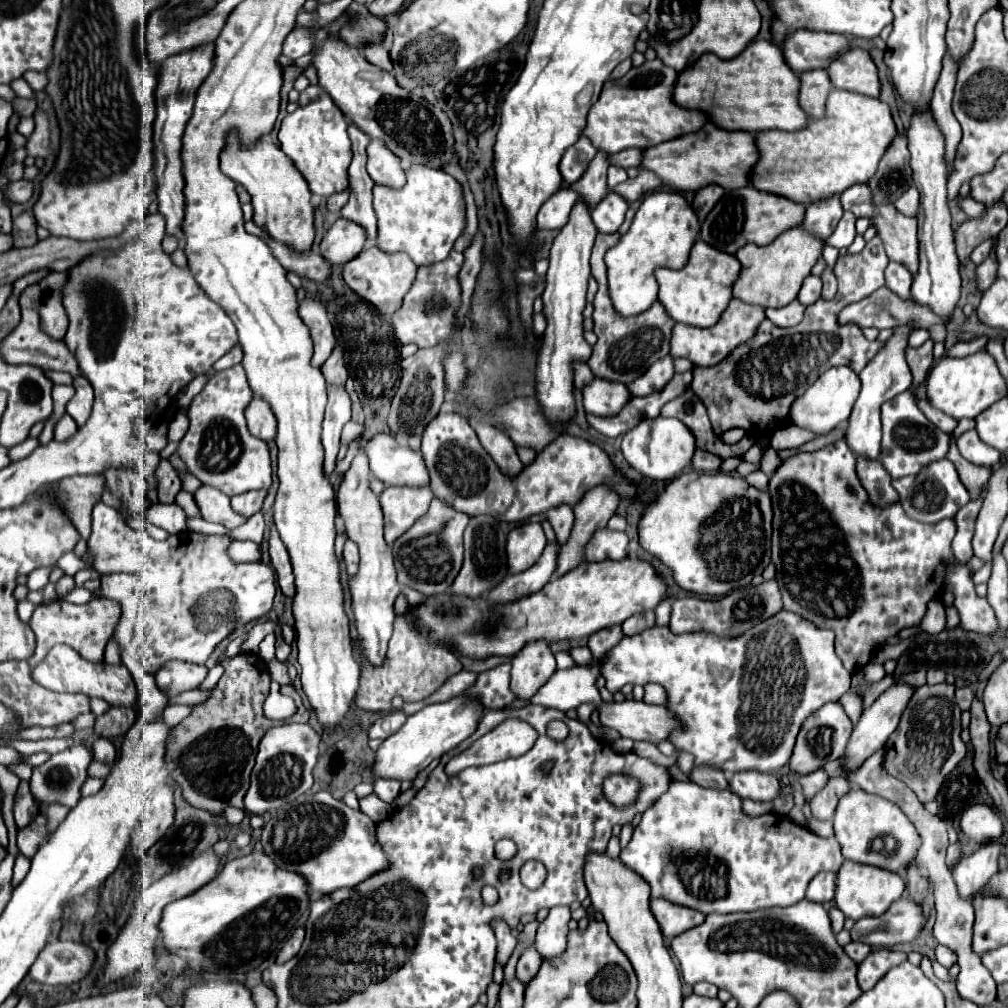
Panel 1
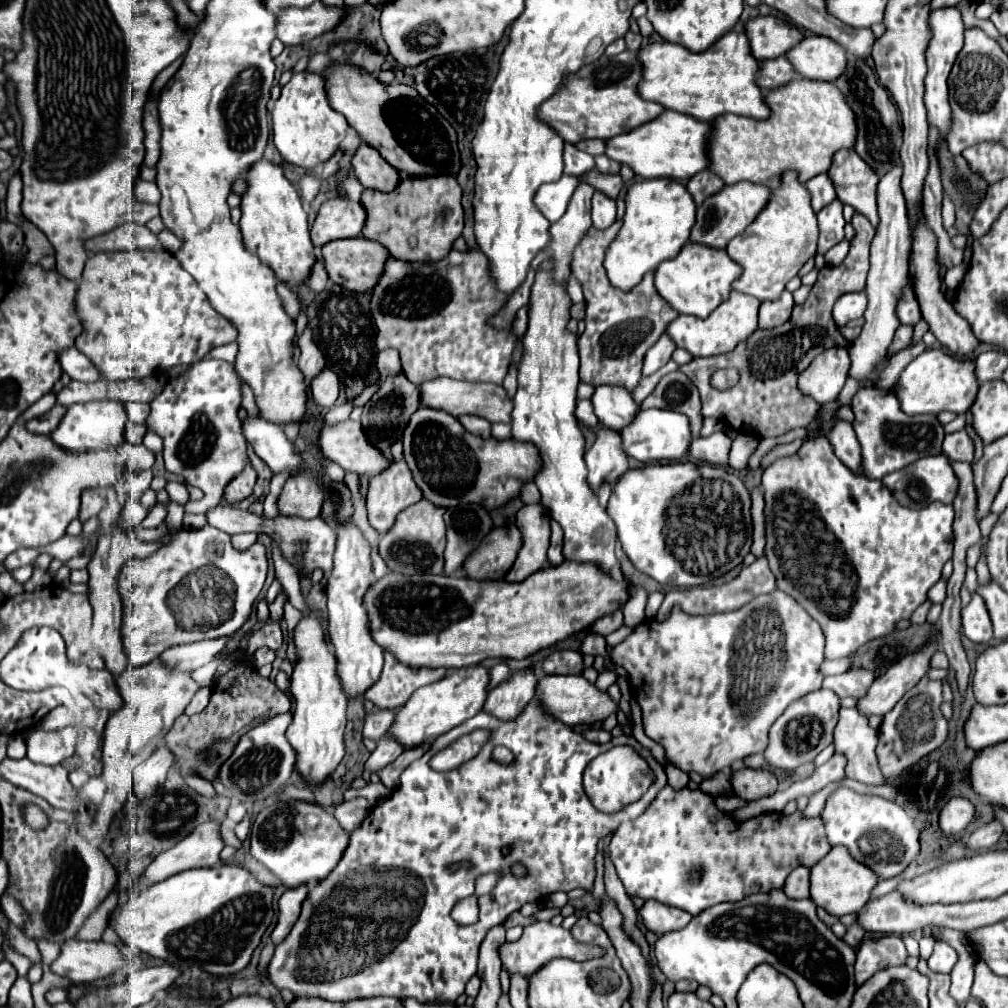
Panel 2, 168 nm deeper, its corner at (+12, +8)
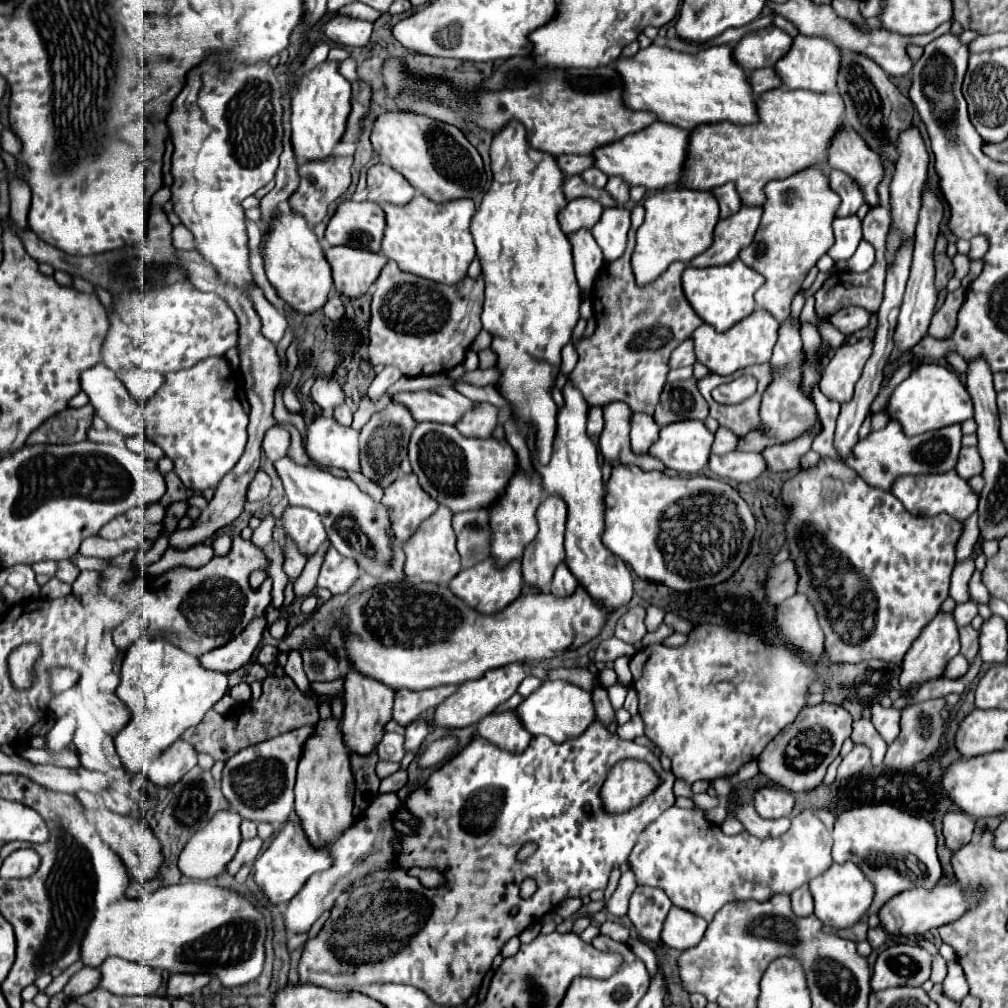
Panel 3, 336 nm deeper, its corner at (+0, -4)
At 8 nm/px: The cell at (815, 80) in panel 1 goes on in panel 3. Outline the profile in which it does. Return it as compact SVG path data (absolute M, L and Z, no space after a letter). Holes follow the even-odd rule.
M773 67L751 71L749 79L751 79L751 87L753 87L755 95L763 95L765 91L771 91L771 89L777 89L783 85L781 77L777 75L777 71Z

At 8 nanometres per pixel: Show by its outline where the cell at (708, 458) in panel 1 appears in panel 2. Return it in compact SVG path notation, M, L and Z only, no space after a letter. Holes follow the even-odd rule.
M719 431L705 439L693 439L689 455L709 465L727 465L729 449L731 449L731 439L723 431Z

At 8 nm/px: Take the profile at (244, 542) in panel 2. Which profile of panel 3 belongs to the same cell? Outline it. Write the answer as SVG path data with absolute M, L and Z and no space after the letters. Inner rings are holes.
M265 515L261 519L261 525L253 531L253 537L251 537L251 541L255 543L255 547L263 549L265 545L269 545L271 533L273 533L273 525L275 525L275 517L273 515Z

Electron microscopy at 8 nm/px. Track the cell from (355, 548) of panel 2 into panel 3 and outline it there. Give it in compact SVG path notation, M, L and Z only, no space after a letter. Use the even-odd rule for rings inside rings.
M349 669L345 675L345 691L343 691L343 737L351 751L359 755L369 755L375 745L385 735L383 727L391 721L391 709L393 709L393 697L395 691L389 687L383 687L383 683L363 677L355 673L355 669Z

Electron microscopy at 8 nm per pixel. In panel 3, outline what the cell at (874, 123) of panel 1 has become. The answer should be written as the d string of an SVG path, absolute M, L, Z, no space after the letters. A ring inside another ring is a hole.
M783 87L759 95L755 101L761 119L757 125L715 123L693 129L681 181L685 187L709 191L733 181L745 205L763 205L763 187L767 181L787 179L809 167L817 167L823 171L823 175L829 175L827 149L835 139L833 135L845 127L845 105L839 93L835 91L821 95L813 91L789 91Z

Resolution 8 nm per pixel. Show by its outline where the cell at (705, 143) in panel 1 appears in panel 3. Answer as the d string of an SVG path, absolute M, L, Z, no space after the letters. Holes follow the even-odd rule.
M653 123L647 129L627 135L621 141L615 141L611 145L595 149L595 167L603 173L619 175L623 177L631 187L643 185L645 189L665 189L667 185L677 185L683 175L683 163L689 149L689 137L691 131L669 125L669 123Z

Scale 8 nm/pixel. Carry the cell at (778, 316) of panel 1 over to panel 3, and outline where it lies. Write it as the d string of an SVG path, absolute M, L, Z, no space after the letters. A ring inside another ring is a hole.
M799 293L795 295L793 303L791 303L791 315L787 321L779 323L779 339L775 343L773 349L773 357L771 357L771 365L779 367L779 373L775 377L775 381L771 381L771 385L767 387L765 395L763 395L763 403L761 403L761 421L763 421L763 429L761 431L751 431L749 435L739 439L739 451L755 451L761 453L765 447L769 445L779 445L779 443L787 443L795 437L799 437L801 433L805 433L817 417L815 405L811 403L811 399L807 399L807 395L799 389L799 367L803 361L803 345L801 345L801 335L799 335L799 315L801 309L805 305L805 297Z

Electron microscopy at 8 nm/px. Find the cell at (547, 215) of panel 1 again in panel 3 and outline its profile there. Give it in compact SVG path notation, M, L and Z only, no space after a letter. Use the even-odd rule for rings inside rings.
M575 199L575 201L569 201L563 211L559 211L559 225L567 235L583 227L591 229L599 221L601 211L603 211L603 205L599 205L599 201Z

